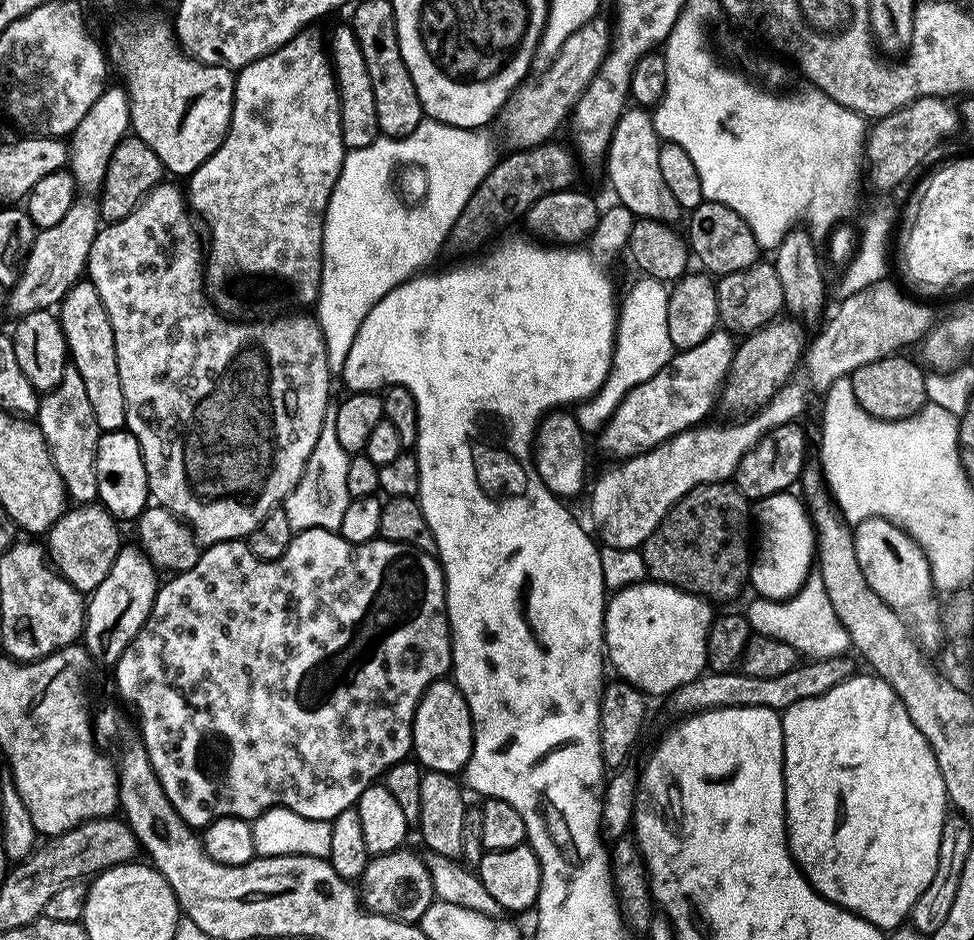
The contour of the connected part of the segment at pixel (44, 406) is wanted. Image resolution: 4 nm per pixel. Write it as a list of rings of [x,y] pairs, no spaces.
[[[65,368],[60,385],[39,401],[38,427],[48,443],[48,451],[64,483],[65,493],[71,499],[73,496],[77,505],[91,505],[97,499],[96,451],[102,433],[98,418],[94,418],[94,409],[90,407],[90,397],[86,395],[86,384],[76,368]]]

